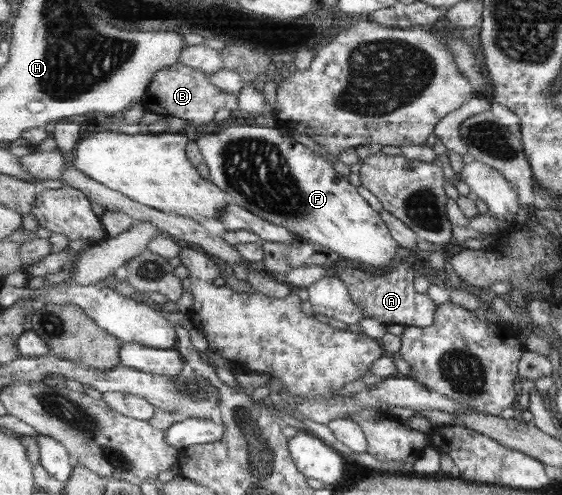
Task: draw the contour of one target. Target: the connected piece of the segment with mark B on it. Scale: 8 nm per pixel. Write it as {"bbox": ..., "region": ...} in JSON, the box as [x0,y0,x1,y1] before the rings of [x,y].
{"bbox":[142,64,240,127],"region":[[[180,64],[159,71],[159,74],[152,79],[152,84],[147,96],[142,100],[142,105],[154,114],[180,118],[191,127],[208,126],[208,123],[216,121],[216,115],[221,110],[240,109],[238,94],[221,91],[212,84],[212,77],[207,72]]]}

